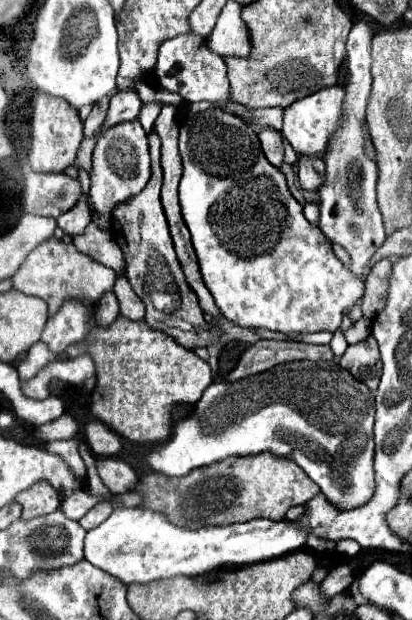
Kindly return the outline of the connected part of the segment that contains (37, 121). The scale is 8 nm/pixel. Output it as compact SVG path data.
M35 92L33 96L33 118L31 118L31 150L29 164L35 172L63 172L69 168L77 156L79 144L83 140L83 122L79 112L73 110L61 98L49 98L45 92Z

